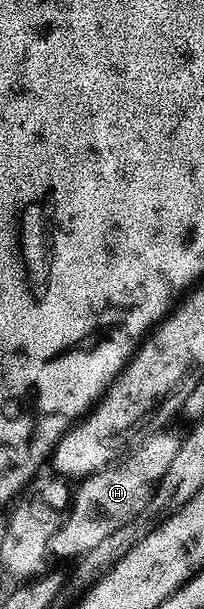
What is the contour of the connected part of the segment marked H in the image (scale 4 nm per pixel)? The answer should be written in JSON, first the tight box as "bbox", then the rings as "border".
{"bbox":[50,432,181,559],"border":[[[168,432],[153,433],[119,463],[91,473],[77,484],[80,486],[75,486],[70,508],[60,529],[51,539],[50,552],[53,558],[79,559],[92,547],[97,546],[106,535],[113,534],[124,523],[130,523],[150,503],[159,481],[166,475],[180,447],[181,438]]]}

